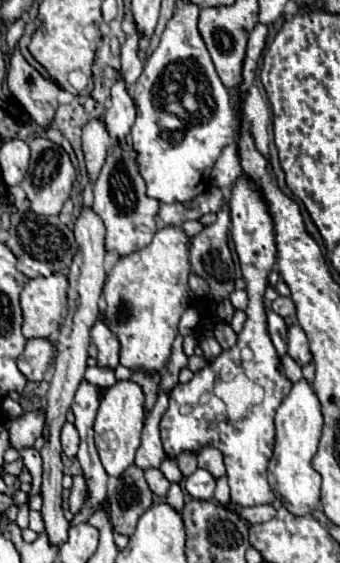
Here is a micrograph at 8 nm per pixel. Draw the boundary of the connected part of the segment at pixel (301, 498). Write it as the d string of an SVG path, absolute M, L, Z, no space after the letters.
M302 378L292 384L290 394L282 400L280 408L276 410L276 446L268 466L270 482L274 490L278 490L278 498L296 516L306 516L320 504L320 474L312 468L312 458L318 450L320 434L322 434L320 400L312 384L306 378Z

